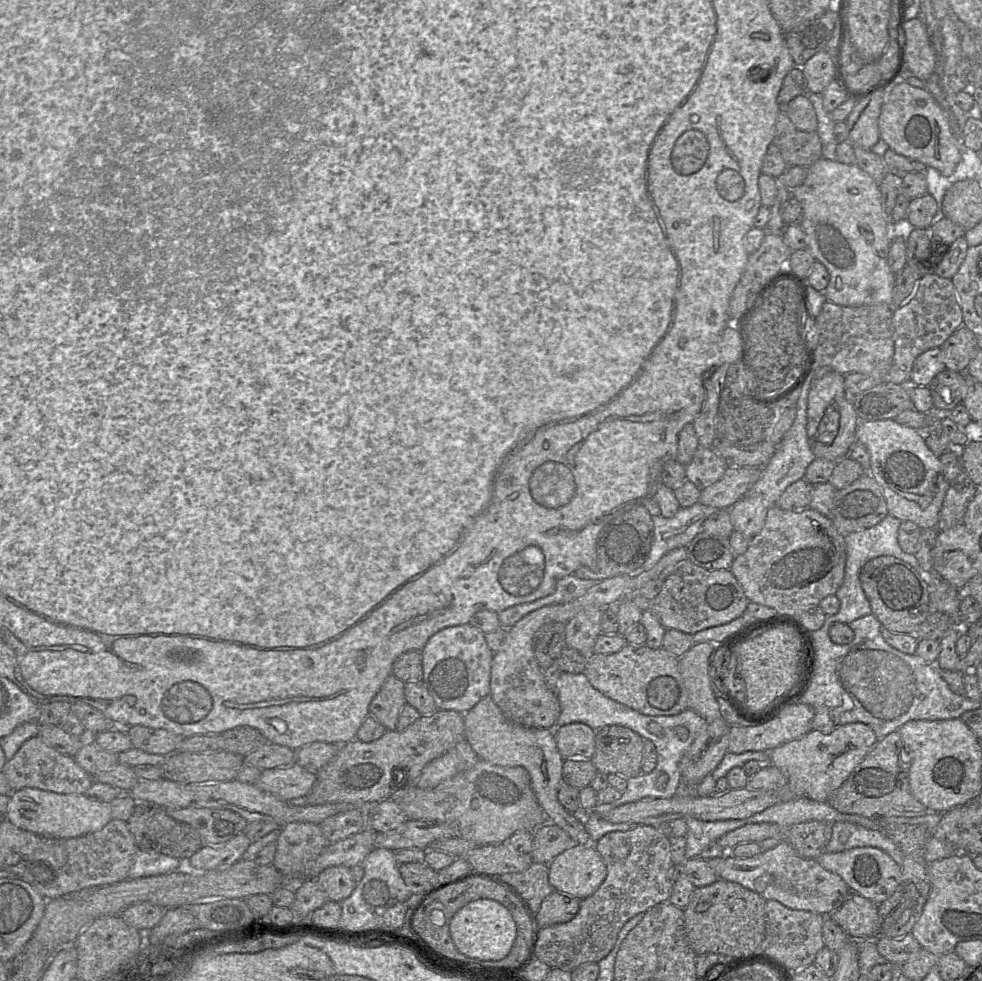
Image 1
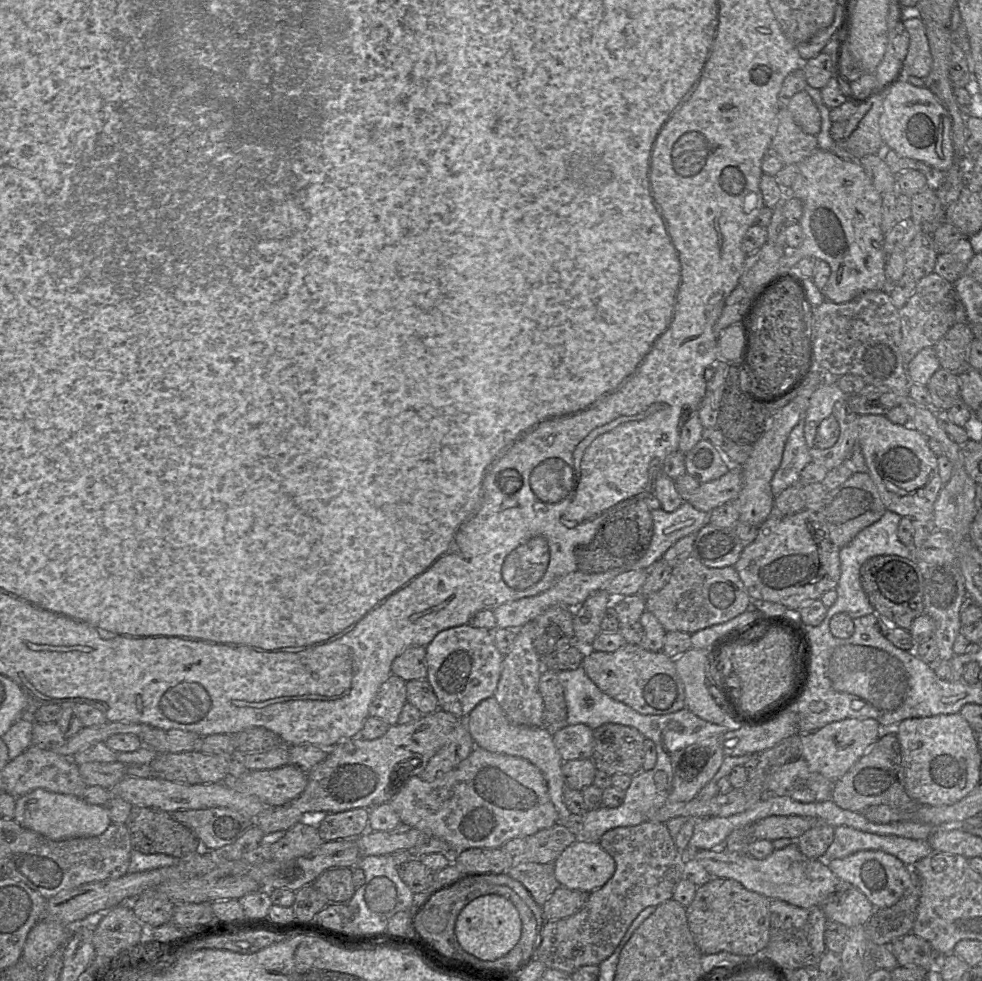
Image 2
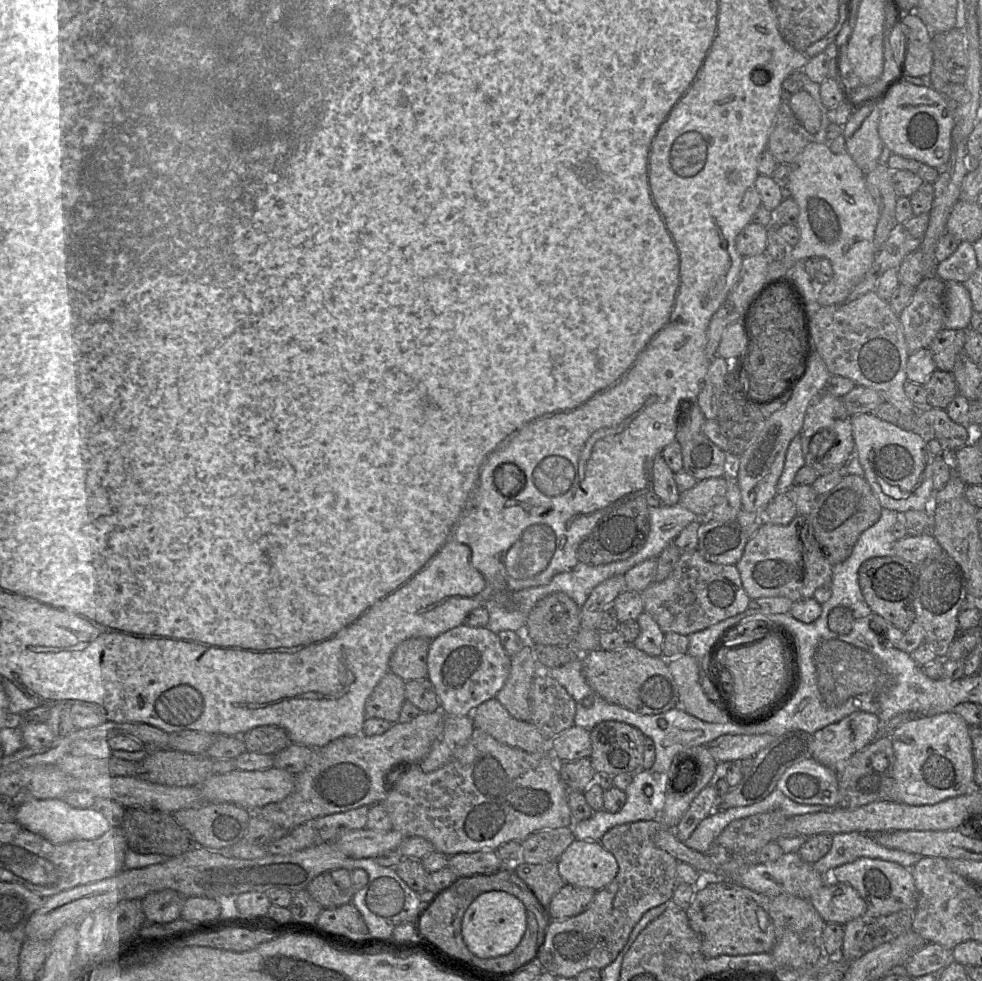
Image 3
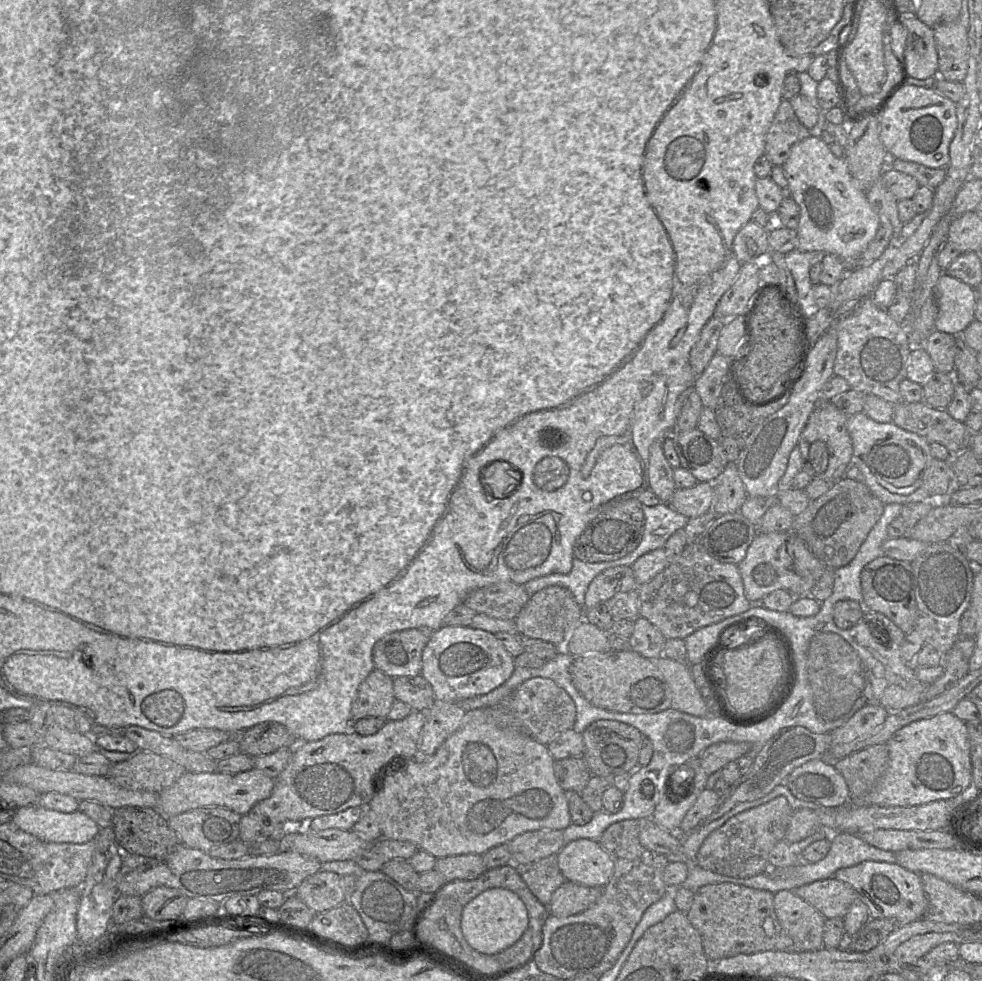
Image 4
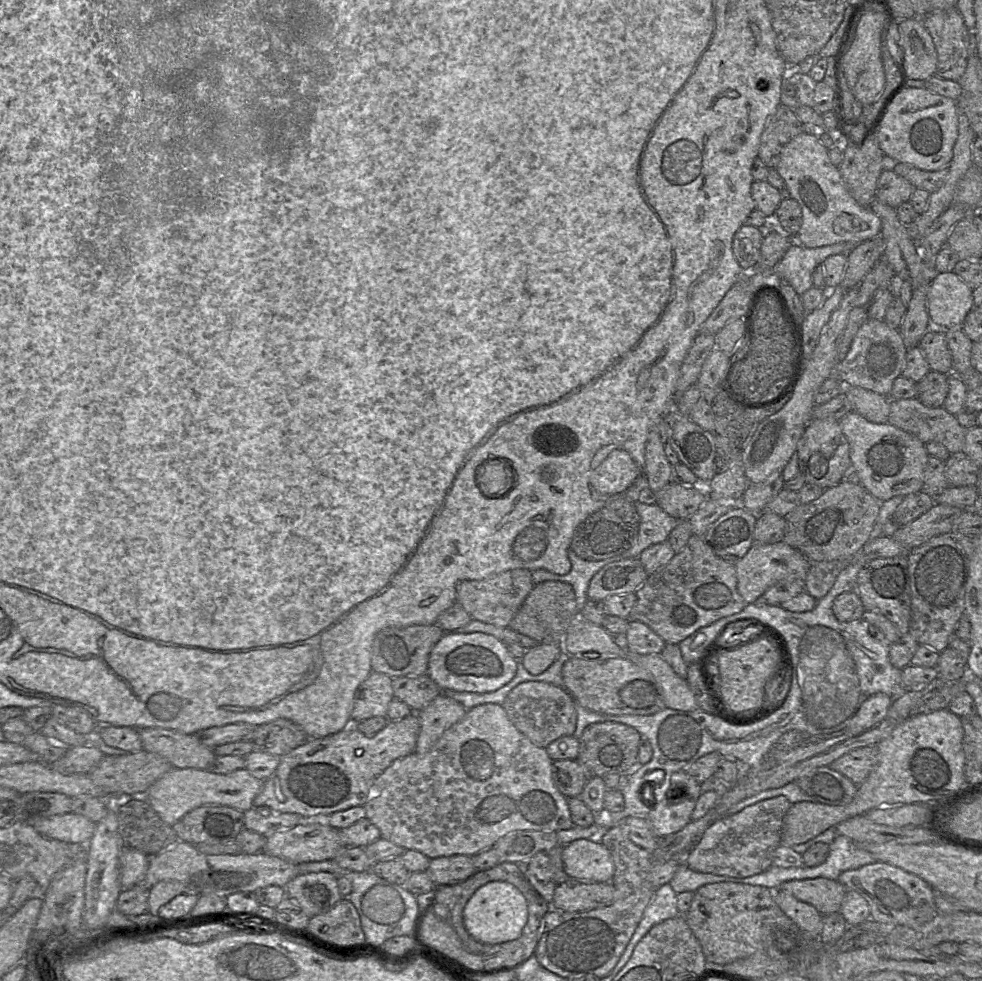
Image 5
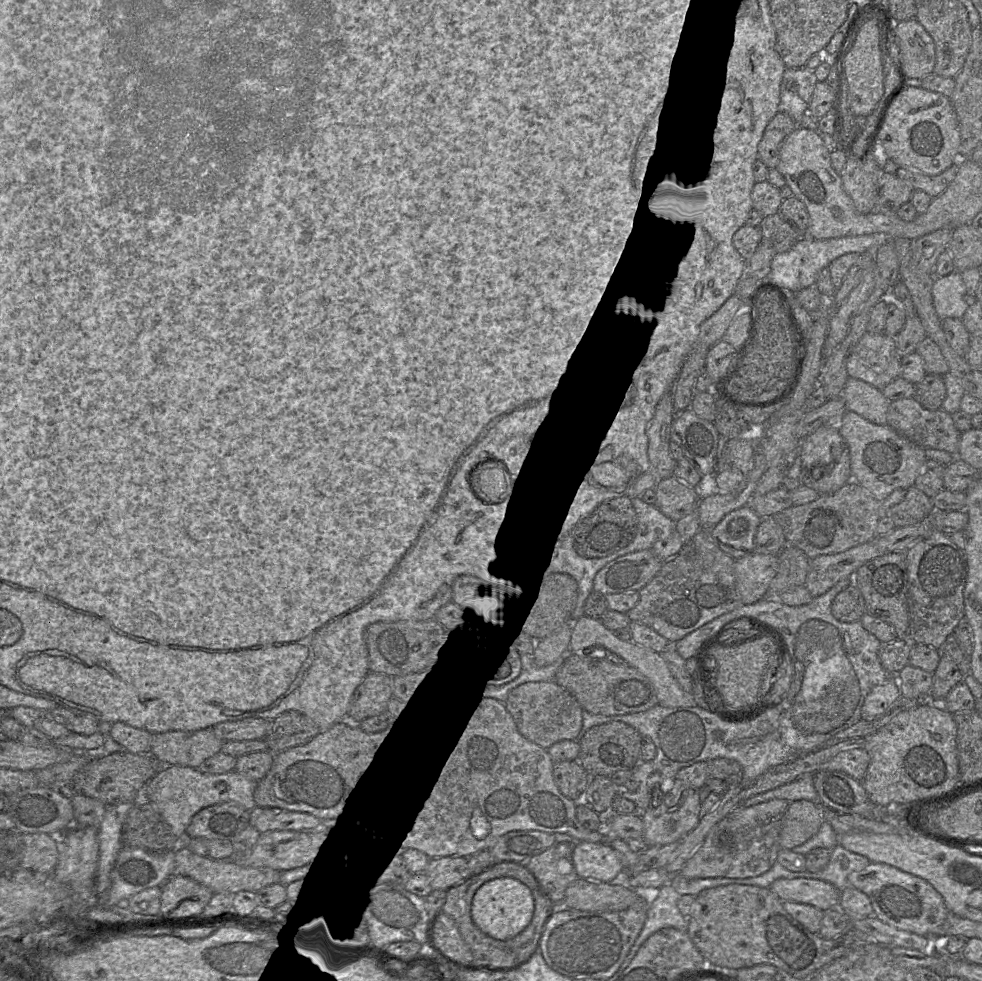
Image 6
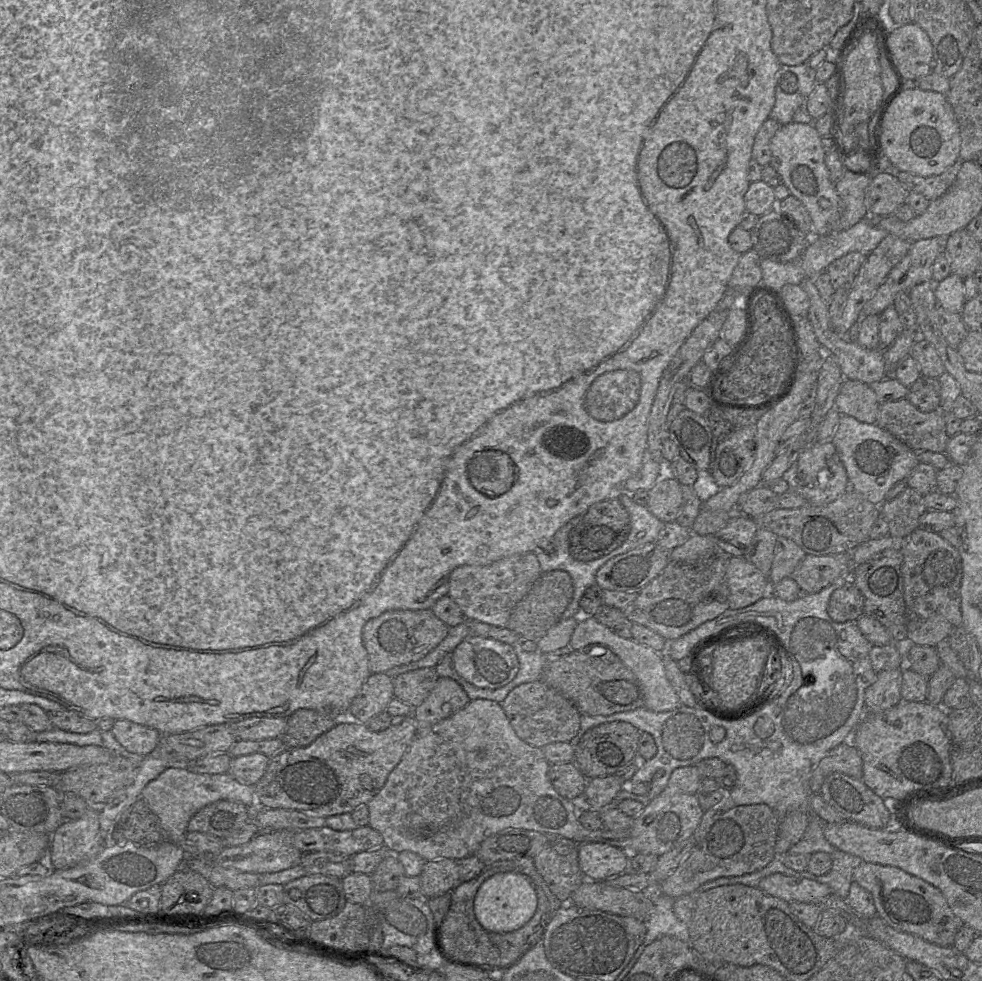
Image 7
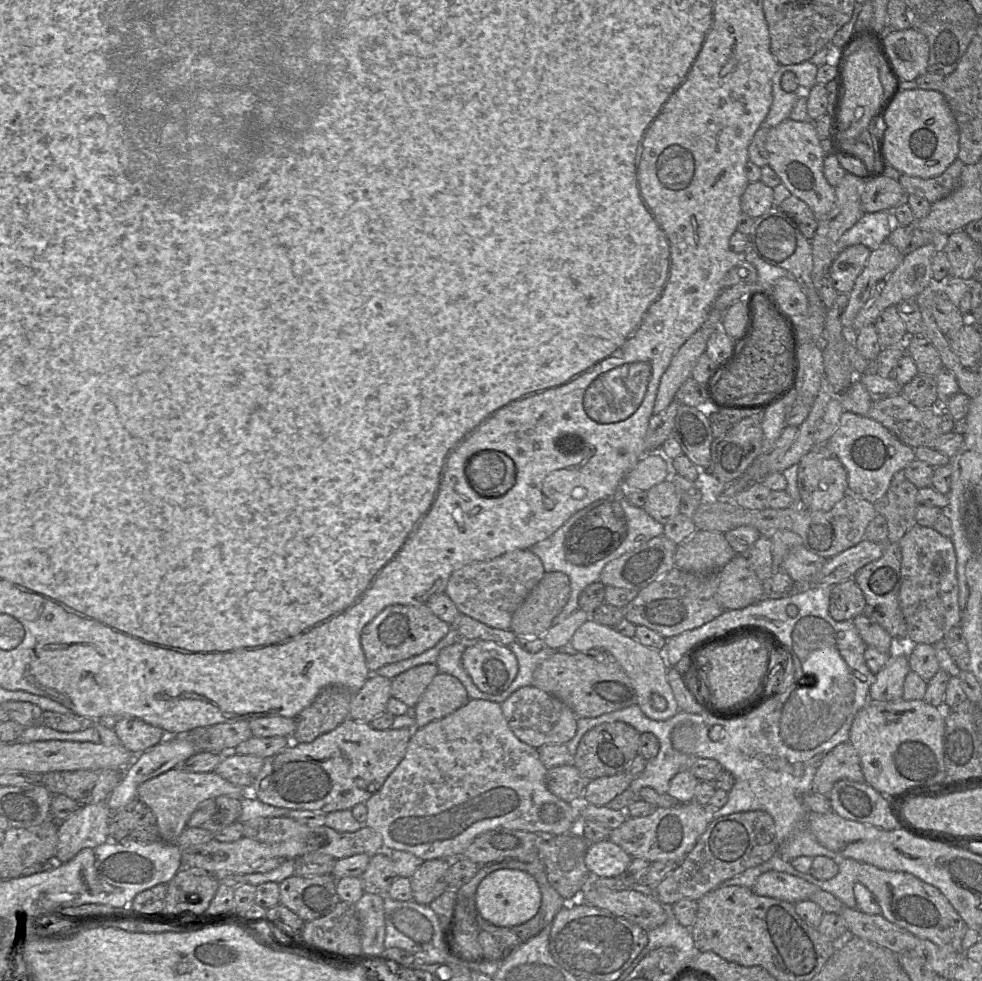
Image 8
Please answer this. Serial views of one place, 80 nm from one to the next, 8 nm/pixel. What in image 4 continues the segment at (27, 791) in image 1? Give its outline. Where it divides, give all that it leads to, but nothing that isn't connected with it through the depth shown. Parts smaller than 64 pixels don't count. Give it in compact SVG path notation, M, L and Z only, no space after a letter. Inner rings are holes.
M37 805L16 808L12 822L43 841L55 843L86 843L100 830L93 819L78 810L64 813Z

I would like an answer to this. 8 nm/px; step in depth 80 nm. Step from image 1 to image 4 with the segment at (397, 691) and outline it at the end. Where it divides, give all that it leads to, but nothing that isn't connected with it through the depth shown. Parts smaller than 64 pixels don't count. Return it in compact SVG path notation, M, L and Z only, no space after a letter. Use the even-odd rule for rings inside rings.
M374 669L360 684L351 709L351 728L353 722L363 718L387 718L395 701L393 678L382 671Z

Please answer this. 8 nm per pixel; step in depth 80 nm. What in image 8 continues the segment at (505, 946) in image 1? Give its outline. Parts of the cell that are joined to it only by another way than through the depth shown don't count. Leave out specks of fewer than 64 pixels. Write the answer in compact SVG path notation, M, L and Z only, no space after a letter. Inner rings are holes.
M499 869L486 876L476 892L479 915L498 927L513 927L532 919L541 906L542 896L533 876L518 869Z

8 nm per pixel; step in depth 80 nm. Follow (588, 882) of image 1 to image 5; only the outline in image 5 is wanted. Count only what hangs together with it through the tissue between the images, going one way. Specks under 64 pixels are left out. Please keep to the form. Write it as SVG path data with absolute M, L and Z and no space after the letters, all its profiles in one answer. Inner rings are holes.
M578 839L563 846L562 861L569 879L609 883L614 875L612 856L598 839Z

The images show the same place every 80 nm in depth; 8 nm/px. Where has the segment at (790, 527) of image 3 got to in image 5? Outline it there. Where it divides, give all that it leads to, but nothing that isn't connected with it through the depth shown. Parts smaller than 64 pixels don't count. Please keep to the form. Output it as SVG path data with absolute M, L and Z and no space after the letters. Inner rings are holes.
M781 541L774 544L754 543L735 566L739 594L746 604L752 604L759 597L763 597L771 586L782 580L805 581L811 562L798 550Z

